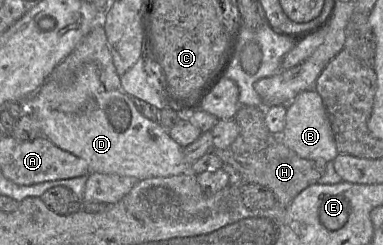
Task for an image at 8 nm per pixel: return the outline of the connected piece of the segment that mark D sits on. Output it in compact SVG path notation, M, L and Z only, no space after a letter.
M95 63L83 65L71 85L60 85L53 80L45 83L29 98L20 102L27 112L40 123L42 136L60 149L85 160L91 172L116 174L143 180L152 177L169 177L188 173L183 147L176 143L158 122L143 116L132 98L122 90L107 90L100 80L99 68Z

